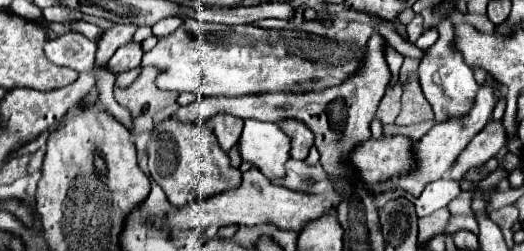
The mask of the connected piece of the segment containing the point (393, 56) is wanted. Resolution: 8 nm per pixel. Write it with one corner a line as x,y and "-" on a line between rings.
389,44
386,45
384,52
385,52
385,59
392,74
390,82
391,84
395,84
399,80
399,71
403,64
404,56
398,53

